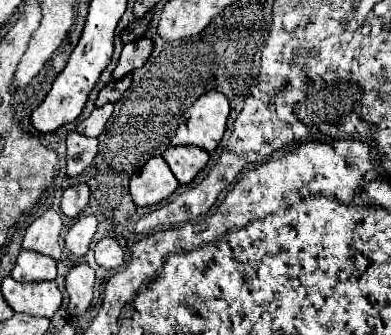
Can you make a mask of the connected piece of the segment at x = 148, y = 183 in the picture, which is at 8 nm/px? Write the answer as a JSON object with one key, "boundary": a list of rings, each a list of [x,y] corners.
{"boundary":[[[162,157],[150,159],[140,173],[130,179],[130,195],[138,207],[156,205],[170,197],[178,187],[176,177]]]}

